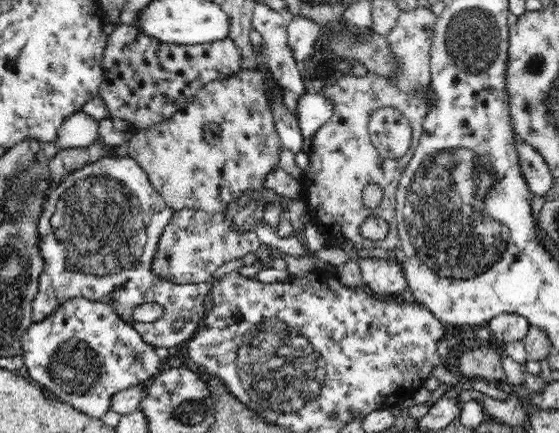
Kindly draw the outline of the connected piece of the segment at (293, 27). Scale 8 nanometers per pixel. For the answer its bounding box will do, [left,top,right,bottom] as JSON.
[288,16,322,64]

